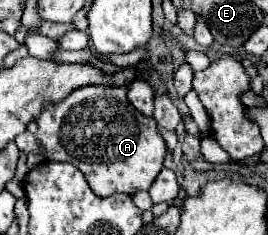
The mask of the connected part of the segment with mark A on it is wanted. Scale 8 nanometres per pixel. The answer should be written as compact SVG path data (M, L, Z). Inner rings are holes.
M80 87L60 103L48 105L36 119L36 137L46 147L46 157L76 165L98 197L150 189L164 163L166 145L156 121L132 107L126 93L126 87Z

